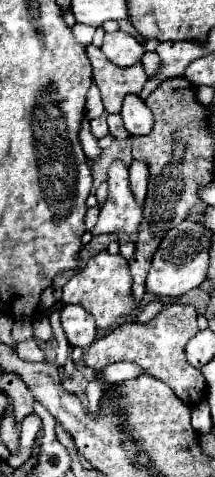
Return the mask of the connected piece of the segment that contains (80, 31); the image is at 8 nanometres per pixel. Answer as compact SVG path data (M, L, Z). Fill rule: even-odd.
M76 24L76 26L72 28L72 34L74 34L74 38L76 38L76 40L78 40L82 46L88 46L88 44L92 44L94 32L96 32L96 28L90 28L90 26L84 26L84 24Z

